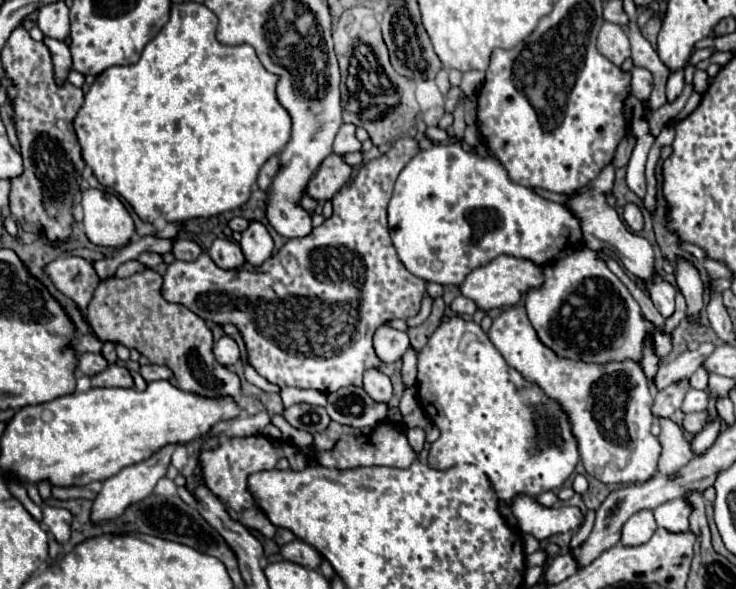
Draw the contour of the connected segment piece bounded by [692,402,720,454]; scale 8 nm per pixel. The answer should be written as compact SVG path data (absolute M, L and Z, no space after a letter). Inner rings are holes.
M710 402L708 412L710 412L710 422L708 422L708 424L694 436L694 440L692 440L692 450L694 450L696 454L708 450L708 448L714 444L714 440L718 438L720 422L718 422L718 418L716 418L718 414L716 414L716 408L714 408L714 402Z

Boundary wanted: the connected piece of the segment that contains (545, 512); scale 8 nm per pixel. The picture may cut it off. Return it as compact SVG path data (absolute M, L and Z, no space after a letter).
M524 494L512 500L510 512L518 522L518 528L540 542L548 540L554 534L576 530L584 522L584 514L574 506L546 508L536 498Z

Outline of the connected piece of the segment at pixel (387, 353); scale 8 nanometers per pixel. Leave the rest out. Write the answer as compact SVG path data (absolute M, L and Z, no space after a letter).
M388 324L376 328L374 338L372 338L372 344L374 344L376 356L384 364L398 362L404 356L404 352L410 348L408 334L406 332L400 332L400 330L394 330Z

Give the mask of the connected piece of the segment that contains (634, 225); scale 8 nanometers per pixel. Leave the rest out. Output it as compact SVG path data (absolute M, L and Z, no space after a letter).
M638 204L624 206L624 222L632 232L640 232L644 228L644 216L642 216Z

